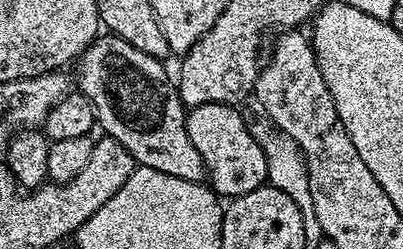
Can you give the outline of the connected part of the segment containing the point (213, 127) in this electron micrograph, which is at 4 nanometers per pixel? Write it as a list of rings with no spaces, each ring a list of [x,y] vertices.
[[[205,103],[194,106],[187,113],[189,139],[193,139],[193,147],[197,147],[197,155],[201,155],[205,163],[206,180],[210,188],[223,199],[234,199],[245,195],[267,181],[267,164],[259,146],[258,136],[247,130],[239,111],[233,105]]]

